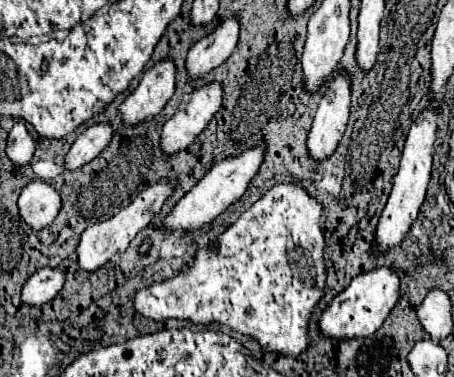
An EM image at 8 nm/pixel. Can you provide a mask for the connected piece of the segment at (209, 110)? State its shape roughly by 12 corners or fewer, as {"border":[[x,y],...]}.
{"border":[[223,84],[197,86],[163,124],[161,148],[187,148],[223,106]]}

